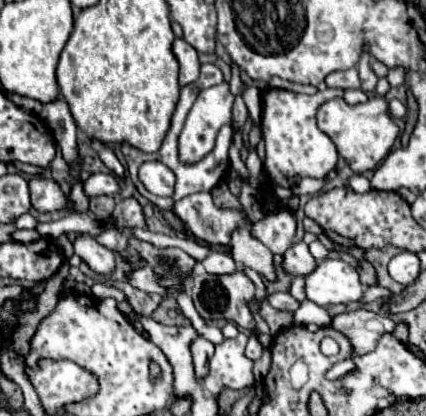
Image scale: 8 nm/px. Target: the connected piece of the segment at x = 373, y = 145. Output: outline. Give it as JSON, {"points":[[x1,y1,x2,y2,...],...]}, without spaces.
{"points":[[334,98,324,102,316,114,318,128,330,136,338,154,354,172,376,170,380,162,388,156,394,140,398,138,398,126,388,112,388,102,384,98,372,98,366,104,346,104,344,98]]}

